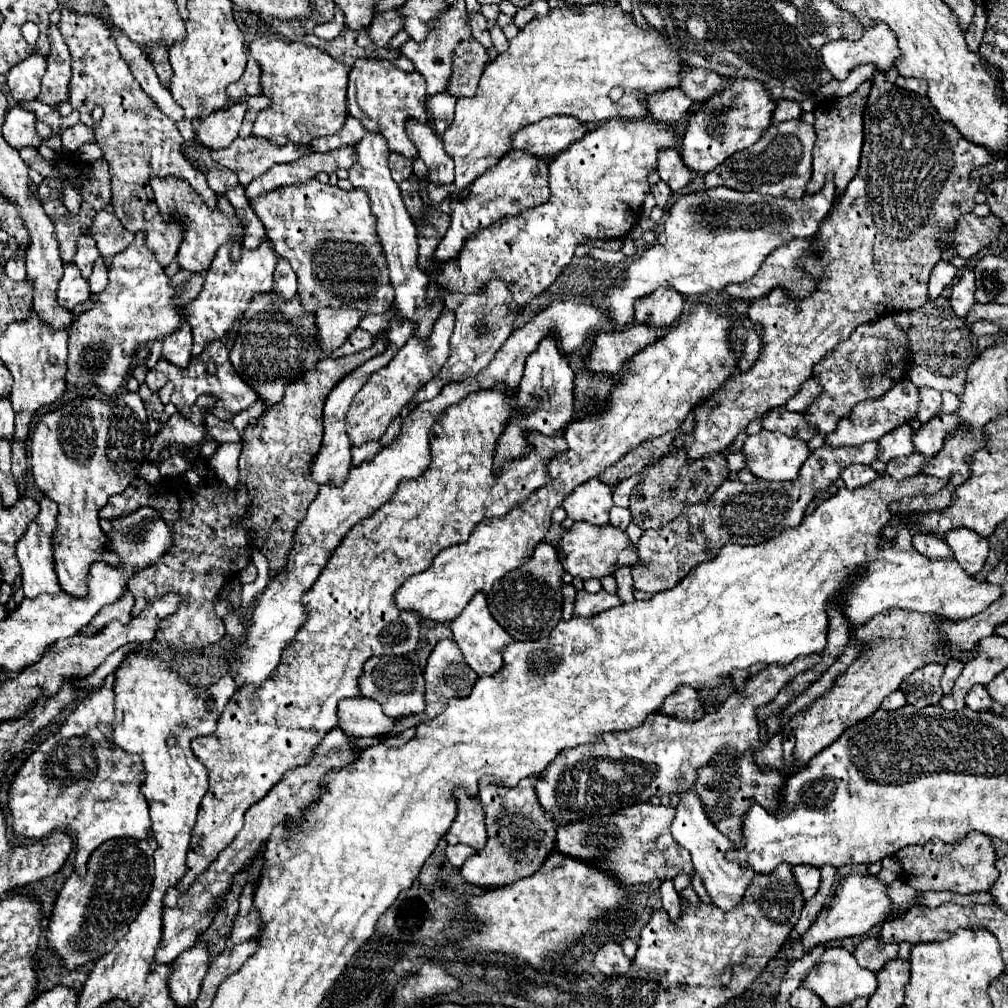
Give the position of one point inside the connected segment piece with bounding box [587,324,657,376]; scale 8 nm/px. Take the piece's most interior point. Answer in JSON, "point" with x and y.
{"point":[611,349]}

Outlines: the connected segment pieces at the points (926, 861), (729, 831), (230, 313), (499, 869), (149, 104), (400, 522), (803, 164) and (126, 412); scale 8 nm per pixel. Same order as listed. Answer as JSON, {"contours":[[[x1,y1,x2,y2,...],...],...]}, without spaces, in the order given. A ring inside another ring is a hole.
{"contours":[[[969,832,957,842,943,842,939,838,933,838,925,842,923,846,909,846,897,852,897,858,903,860,903,880,921,890,949,890,957,894,973,894,973,892,985,892,993,886,999,872,995,868,995,850,991,844,991,838,981,832]],[[721,752,717,760,713,760,711,766,705,766,699,770,699,780,695,782,695,792,699,794,703,808,713,820,713,824,731,840,741,840,741,816,745,814,745,808,749,808,749,798,753,796,761,806,769,808,769,812,777,810,777,794,785,782,785,776,779,772,761,772,759,768,753,768,753,754,749,756,729,756,729,752]],[[235,238,229,240,229,244,223,244,217,250,217,254,213,258,213,264,207,270,207,278,205,278,201,294,181,308,181,314,185,316,185,320,181,322,181,326,175,332,171,332,169,336,163,338,161,356,165,360,169,360,177,366,189,364,191,354,193,356,201,354,203,348,209,342,221,338,227,330,231,330,233,322,243,316,243,310,247,308,247,302,257,292,263,294,263,292,273,290,273,270,275,270,275,264,277,264,277,254,275,254,275,248,273,248,271,240,263,238,261,244,255,250,243,250,239,260,231,258,231,254,229,254,231,244,235,244],[187,322,191,324,191,328,189,328],[191,346,193,346,193,350,191,350]],[[529,776,521,780,521,784,517,784,515,788,499,788,499,786,491,788,487,780,481,782,479,798,483,802,483,810,487,818,485,822,487,822,489,840,483,850,475,852,459,868,465,882,475,884,479,888,513,884,537,872,539,864,543,864,549,850,553,850,555,828,553,824,549,824,549,816,541,812,541,806,537,804,537,796,533,796,533,780,537,780,537,776]],[[61,8,59,30,69,46,73,58,71,74,71,98,69,104,81,112,81,122,95,130,95,142,103,148,103,158,109,162,111,184,113,184,113,208,115,216,123,222,129,232,147,232,145,244,155,254,161,266,171,264,181,244,181,226,177,222,165,222,155,204,154,193,149,186,149,176,177,176,185,178,195,192,205,200,209,208,215,208,215,192,209,188,205,174,199,172,183,154,183,138,177,126,159,112,157,104,141,90,125,60,121,60,109,30,101,20,89,14,75,14],[95,108,103,110,99,122,93,122,91,114]],[[499,388,497,392,469,394,459,404,447,408,441,420,431,428,429,468,417,480,403,480,395,494,381,504,381,508,347,532,341,546,337,546,331,560,319,574,317,582,305,594,309,620,301,626,293,644,289,644,289,648,283,652,281,664,275,668,275,672,259,688,247,684,237,690,221,714,217,730,191,742,193,754,209,770,209,790,201,800,197,822,191,834,191,850,197,854,195,860,213,860,221,848,233,842,235,834,243,826,243,814,255,802,265,798,285,772,305,766,311,760,323,736,339,722,337,704,345,698,361,698,359,678,363,676,363,666,371,656,405,656,415,652,421,618,413,616,413,612,397,608,395,592,403,586,403,582,409,576,427,570,443,548,467,542,477,524,487,518,503,518,511,508,525,502,537,488,550,482,545,472,545,460,567,448,563,436,529,436,533,454,517,460,517,464,509,464,501,476,493,476,495,444,505,430,507,416,509,406,505,404]],[[787,120,779,124,771,124,761,140,741,152,729,156,723,164,705,174,705,188,729,186,741,192,759,192,783,198,801,198,805,194,805,186,811,178,811,152,815,144,813,126,803,124,801,120]],[[123,390,123,410,117,410,113,396,87,396,75,398,75,410,53,410,39,416,35,432,31,436,31,472,37,488,53,498,59,504,57,528,53,532,53,554,55,554,55,572,63,590,73,596,85,596,87,584,85,576,89,566,97,560,105,560,113,566,119,564,113,552,105,550,105,534,99,526,99,510,109,496,121,494,123,488,137,476,141,464,147,460,151,450,149,420,145,414,143,400,137,392]]]}

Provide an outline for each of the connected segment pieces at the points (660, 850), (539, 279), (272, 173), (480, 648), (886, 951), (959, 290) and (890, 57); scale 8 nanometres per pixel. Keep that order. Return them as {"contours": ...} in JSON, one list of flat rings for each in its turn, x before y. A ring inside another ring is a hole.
{"contours":[[[649,802,623,808,609,820,583,820,557,832,557,848,569,856,595,860,599,868,623,878,623,884,647,884,655,879,673,879,677,874,693,874,691,856,671,836,671,822,677,808,653,806]],[[609,120,587,132,573,148,549,162,549,202,525,210,521,216,509,216,501,224,491,224,485,232,477,232,465,244,457,268,443,268,435,274,439,284,469,294,477,292,489,276,501,272,523,310,533,296,555,282,585,236,599,240,621,238,637,224,641,204,649,192,647,174,657,166,661,146,677,148,675,130,649,120]],[[337,148,331,152,313,152,309,156,301,156,295,162,289,164,275,164,269,172,265,172,261,178,255,178,245,186,247,200,259,198,263,194,269,194,275,188,289,186,289,184,301,184,311,180,319,172,335,172,339,166,349,168,353,164,353,148]],[[477,592,469,604,465,606,465,610,451,622,451,630,453,630,453,640,459,644,465,662,479,674,479,676,495,676,501,668,503,668,503,656,501,652,505,650,505,646,509,642,513,642,513,638,509,636,509,632,505,632,505,628,501,628,497,624,497,620,489,614,487,608,487,600,485,594]],[[869,938,857,946,853,956,861,966,869,968,871,972,879,972,889,960,897,958,897,952,899,952,897,944,885,944,879,938]],[[965,270,963,276,959,278,959,282,953,286,951,292,951,306,955,310,955,314,965,320,967,314,971,312,973,304,975,304,975,278,971,270]],[[885,24,865,28,863,38,857,42,835,40,821,48,821,58,837,80,847,78,847,74,861,64,875,64,877,70,887,72,899,54,897,36]]]}

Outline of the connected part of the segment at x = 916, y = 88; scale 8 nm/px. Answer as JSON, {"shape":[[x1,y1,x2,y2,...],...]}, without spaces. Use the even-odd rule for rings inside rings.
{"shape":[[899,76,899,78,895,80,895,84,901,86,901,88,905,88,905,90,917,92,917,94,921,94,921,96,927,94,927,82,921,80,921,78,905,78,905,76]]}

